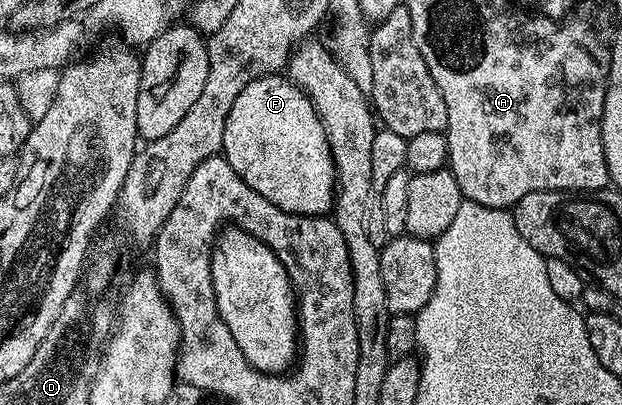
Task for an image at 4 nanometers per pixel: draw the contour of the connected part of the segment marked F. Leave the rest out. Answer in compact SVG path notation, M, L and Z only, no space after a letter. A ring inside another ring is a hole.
M285 75L256 78L256 82L248 82L248 86L240 90L232 110L228 110L228 122L224 122L221 155L245 184L252 186L256 194L264 194L264 198L268 198L272 206L280 206L280 210L301 216L325 216L333 209L336 177L326 131L306 93Z

